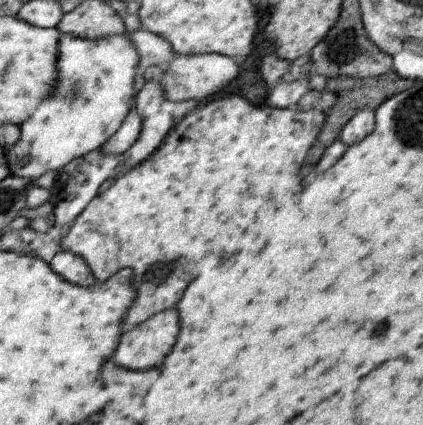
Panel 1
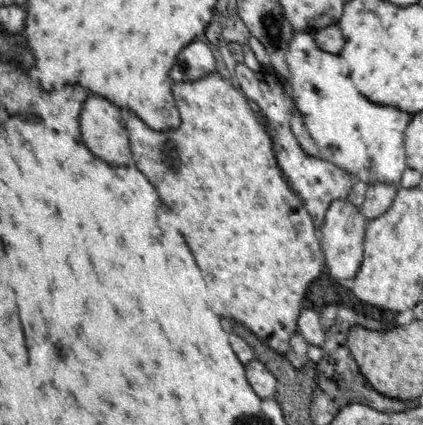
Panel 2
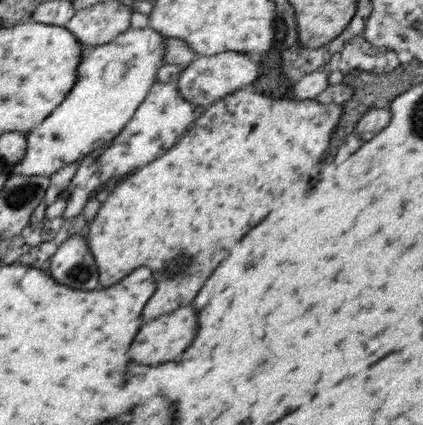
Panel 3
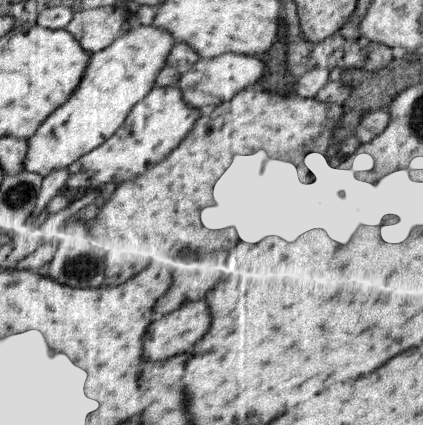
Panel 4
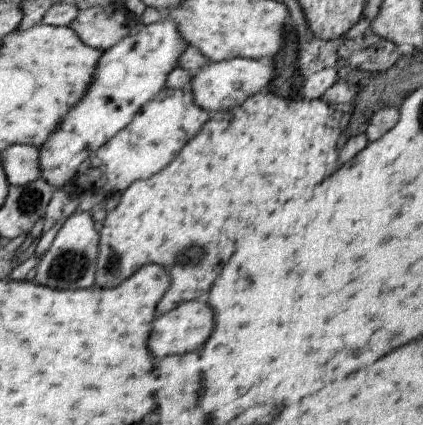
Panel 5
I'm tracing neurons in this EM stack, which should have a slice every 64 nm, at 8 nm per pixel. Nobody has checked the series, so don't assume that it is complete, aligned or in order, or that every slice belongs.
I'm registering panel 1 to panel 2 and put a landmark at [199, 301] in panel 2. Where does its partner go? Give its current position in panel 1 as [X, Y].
[302, 204]

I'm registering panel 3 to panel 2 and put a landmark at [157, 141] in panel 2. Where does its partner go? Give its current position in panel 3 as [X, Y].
[157, 286]

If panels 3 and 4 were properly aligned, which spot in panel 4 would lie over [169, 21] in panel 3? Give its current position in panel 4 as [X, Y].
[165, 23]

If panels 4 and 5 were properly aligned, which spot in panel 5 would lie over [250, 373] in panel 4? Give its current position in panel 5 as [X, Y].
[247, 378]

